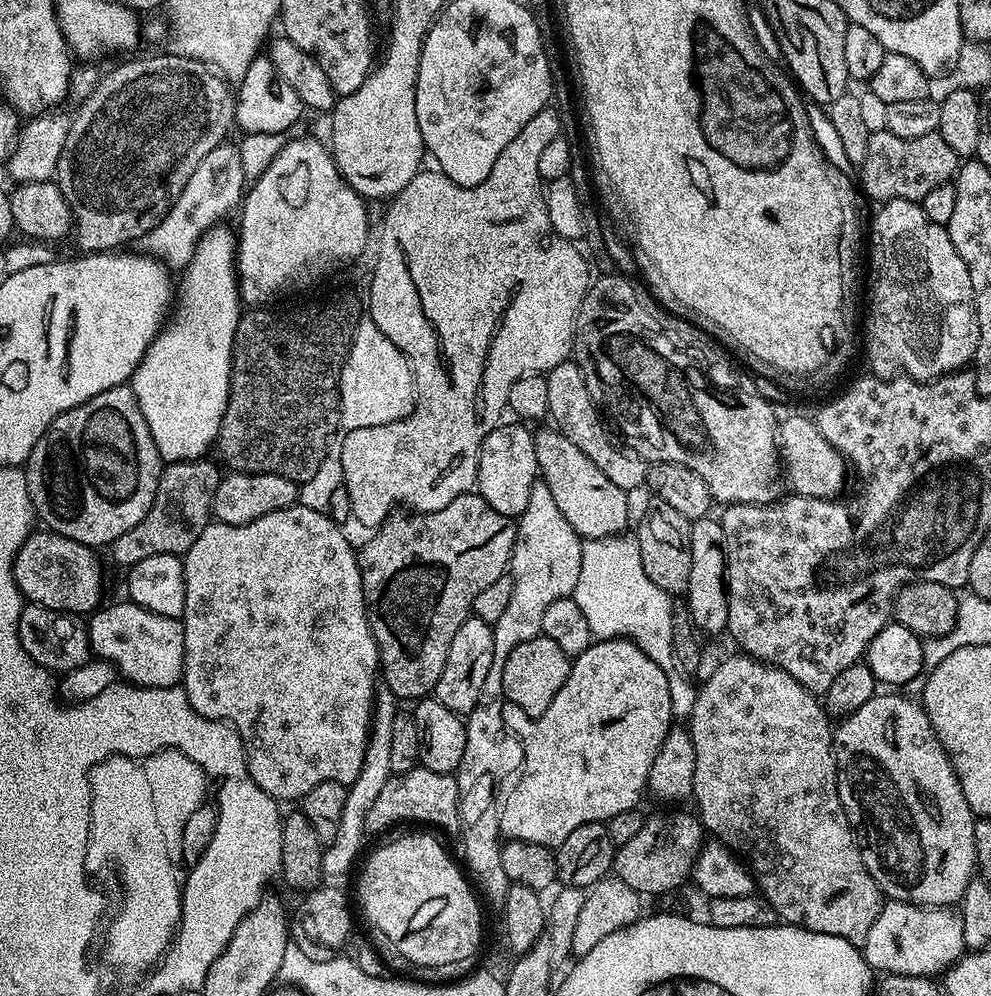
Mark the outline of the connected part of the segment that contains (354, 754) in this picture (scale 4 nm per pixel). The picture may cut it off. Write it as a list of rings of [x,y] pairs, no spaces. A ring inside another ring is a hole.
[[[299,502],[290,508],[282,510],[274,510],[270,514],[266,514],[257,520],[251,520],[245,524],[221,524],[219,522],[210,522],[206,526],[206,530],[202,530],[202,534],[198,534],[198,542],[194,542],[194,546],[190,546],[190,550],[184,553],[182,559],[184,561],[184,581],[186,582],[186,606],[182,623],[184,626],[184,674],[182,677],[182,687],[184,693],[188,696],[190,706],[198,714],[202,714],[211,720],[222,720],[232,725],[236,732],[242,738],[242,746],[244,747],[244,759],[248,762],[248,776],[256,783],[260,789],[266,794],[270,794],[277,802],[285,802],[284,800],[303,801],[304,795],[310,790],[314,790],[314,786],[318,786],[318,782],[338,782],[339,784],[349,786],[359,777],[359,771],[362,770],[363,756],[366,754],[368,733],[371,726],[372,703],[375,698],[378,687],[378,669],[380,668],[380,651],[376,645],[374,634],[368,625],[368,611],[364,605],[364,591],[362,590],[362,574],[360,573],[360,561],[358,559],[357,549],[352,549],[352,544],[343,536],[341,525],[335,524],[328,517],[327,511],[319,512],[318,510],[307,509],[306,506]]]

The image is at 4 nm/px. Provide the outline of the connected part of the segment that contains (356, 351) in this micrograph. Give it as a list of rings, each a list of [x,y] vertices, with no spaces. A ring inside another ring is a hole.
[[[361,313],[350,354],[344,360],[339,376],[340,427],[349,430],[365,429],[366,426],[388,425],[404,420],[416,404],[416,384],[412,368],[404,352],[376,326],[373,316]]]

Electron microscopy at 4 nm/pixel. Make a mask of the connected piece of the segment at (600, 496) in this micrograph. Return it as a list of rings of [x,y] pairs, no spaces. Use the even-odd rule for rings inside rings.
[[[548,428],[535,433],[534,454],[540,467],[538,476],[546,486],[550,486],[550,494],[554,494],[554,503],[558,510],[562,510],[566,522],[570,522],[570,526],[574,526],[576,533],[584,540],[601,540],[607,536],[621,535],[628,524],[629,493],[614,486],[614,482],[610,482],[610,478],[606,478],[606,474],[602,474],[602,470],[598,470],[598,466],[594,466],[594,462],[590,462],[590,458],[586,458],[578,446],[574,446],[574,442],[570,442],[558,430]]]

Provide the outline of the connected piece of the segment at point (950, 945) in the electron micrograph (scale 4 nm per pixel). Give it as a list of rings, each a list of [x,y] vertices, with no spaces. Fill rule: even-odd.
[[[888,900],[881,907],[874,926],[870,926],[870,934],[866,934],[862,951],[864,961],[877,973],[936,978],[965,955],[962,918],[952,906],[923,908],[921,904]]]

